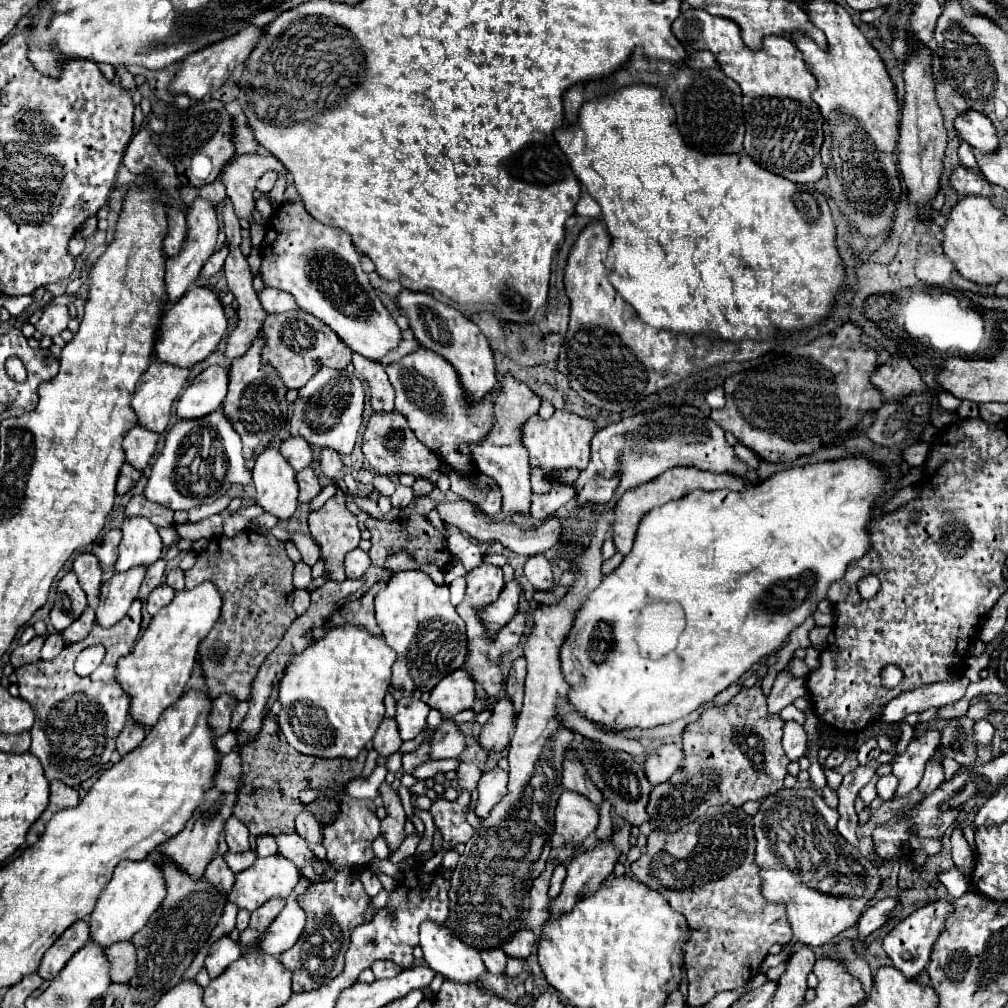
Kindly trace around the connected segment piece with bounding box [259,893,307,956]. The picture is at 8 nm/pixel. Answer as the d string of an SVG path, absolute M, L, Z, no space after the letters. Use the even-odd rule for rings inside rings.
M293 893L287 898L287 906L283 912L275 918L275 922L269 926L269 930L263 936L263 942L259 942L261 950L265 954L281 954L287 948L295 946L295 942L303 936L307 924L307 916L301 910L301 906L295 902Z

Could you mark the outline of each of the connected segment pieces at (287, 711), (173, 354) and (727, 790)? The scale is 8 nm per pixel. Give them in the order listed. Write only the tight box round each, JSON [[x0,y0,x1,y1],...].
[[279,626,395,758],[155,286,227,366],[647,682,789,834]]

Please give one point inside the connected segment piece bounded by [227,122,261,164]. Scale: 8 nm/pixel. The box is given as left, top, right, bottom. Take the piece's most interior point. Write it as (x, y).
(245, 143)

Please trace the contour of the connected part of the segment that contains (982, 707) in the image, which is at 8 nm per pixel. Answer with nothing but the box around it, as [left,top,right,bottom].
[966,701,991,720]

